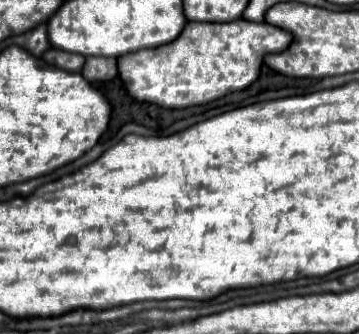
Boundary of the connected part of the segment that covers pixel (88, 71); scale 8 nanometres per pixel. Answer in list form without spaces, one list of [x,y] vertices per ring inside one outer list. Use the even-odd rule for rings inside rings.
[[[87,58],[83,72],[89,82],[109,82],[119,76],[117,58]]]

